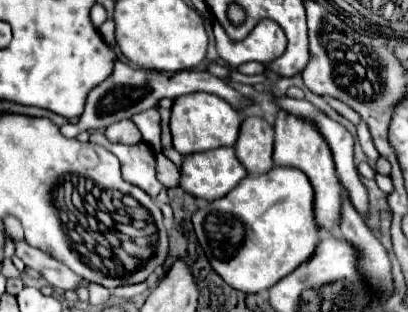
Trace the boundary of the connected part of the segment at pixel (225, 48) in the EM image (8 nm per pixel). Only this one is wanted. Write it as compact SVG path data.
M215 20L213 22L213 32L215 32L215 46L219 56L231 66L237 68L243 62L271 62L279 58L285 52L287 38L273 20L261 20L253 32L245 40L231 40L223 26Z

